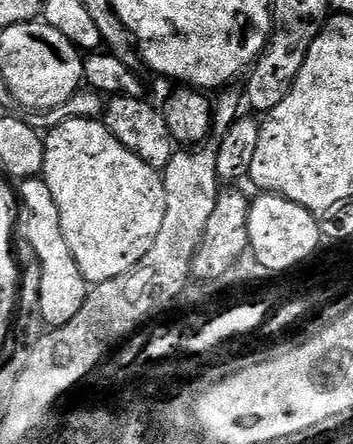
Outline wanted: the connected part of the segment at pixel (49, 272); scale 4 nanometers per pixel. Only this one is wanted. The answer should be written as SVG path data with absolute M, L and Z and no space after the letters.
M43 177L23 179L19 183L20 202L24 205L23 241L34 248L38 256L38 264L42 268L40 281L40 315L45 327L55 328L62 324L70 324L74 316L82 308L90 289L89 282L84 279L80 265L74 260L76 251L73 243L62 236L62 220L58 220L58 204L54 204L54 195L44 183Z

